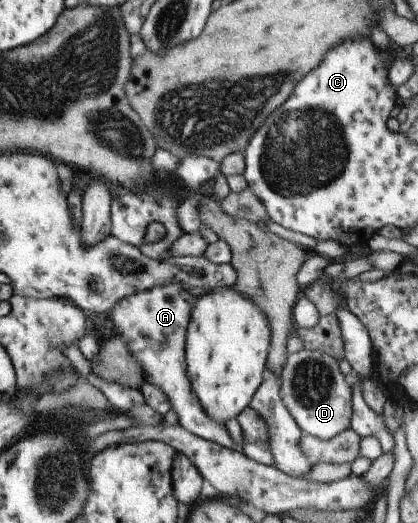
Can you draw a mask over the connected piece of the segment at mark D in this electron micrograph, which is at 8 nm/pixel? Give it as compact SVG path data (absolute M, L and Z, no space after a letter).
M299 350L287 355L278 376L280 402L304 433L329 439L349 428L351 386L338 369L338 360L318 351Z

